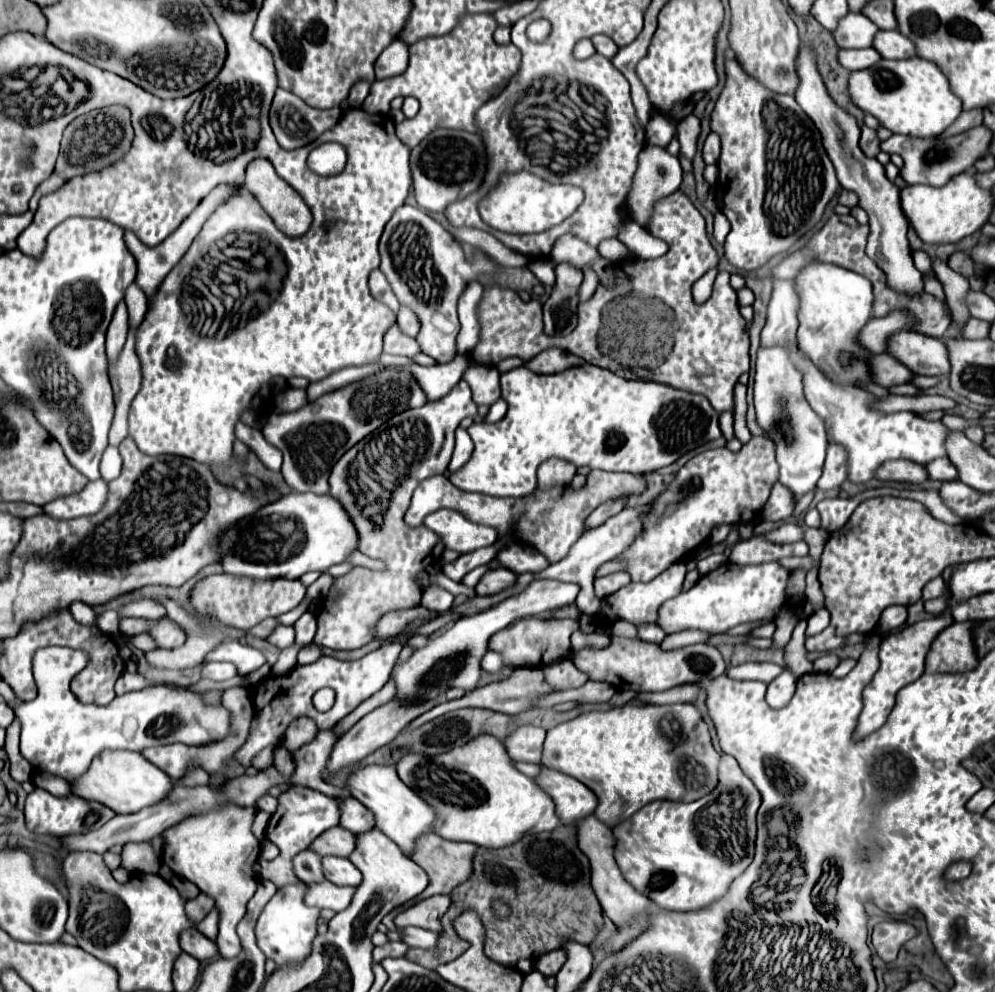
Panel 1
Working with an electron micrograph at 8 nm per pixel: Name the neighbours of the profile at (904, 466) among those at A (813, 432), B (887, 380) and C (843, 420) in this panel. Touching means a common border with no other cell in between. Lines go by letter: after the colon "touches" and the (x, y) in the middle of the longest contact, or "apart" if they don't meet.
A: apart
B: apart
C: touches (896, 460)

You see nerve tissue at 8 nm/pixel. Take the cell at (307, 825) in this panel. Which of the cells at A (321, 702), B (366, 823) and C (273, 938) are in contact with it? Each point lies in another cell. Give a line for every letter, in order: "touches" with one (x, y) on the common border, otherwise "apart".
A: apart
B: touches (340, 811)
C: touches (288, 882)

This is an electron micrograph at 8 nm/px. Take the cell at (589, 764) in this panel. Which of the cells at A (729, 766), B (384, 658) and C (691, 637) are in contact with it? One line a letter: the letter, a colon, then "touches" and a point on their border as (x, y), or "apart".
A: touches (718, 779)
B: apart
C: apart

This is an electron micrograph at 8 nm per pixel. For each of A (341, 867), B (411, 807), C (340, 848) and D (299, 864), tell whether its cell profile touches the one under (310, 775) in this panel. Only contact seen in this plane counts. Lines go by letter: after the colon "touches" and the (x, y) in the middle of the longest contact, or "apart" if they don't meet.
A: apart
B: touches (349, 791)
C: apart
D: apart

